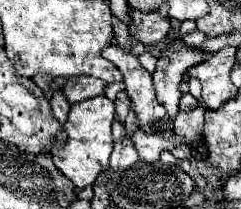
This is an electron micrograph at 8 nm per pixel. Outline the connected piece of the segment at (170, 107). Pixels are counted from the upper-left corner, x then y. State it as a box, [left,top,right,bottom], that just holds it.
[153,39,207,129]

